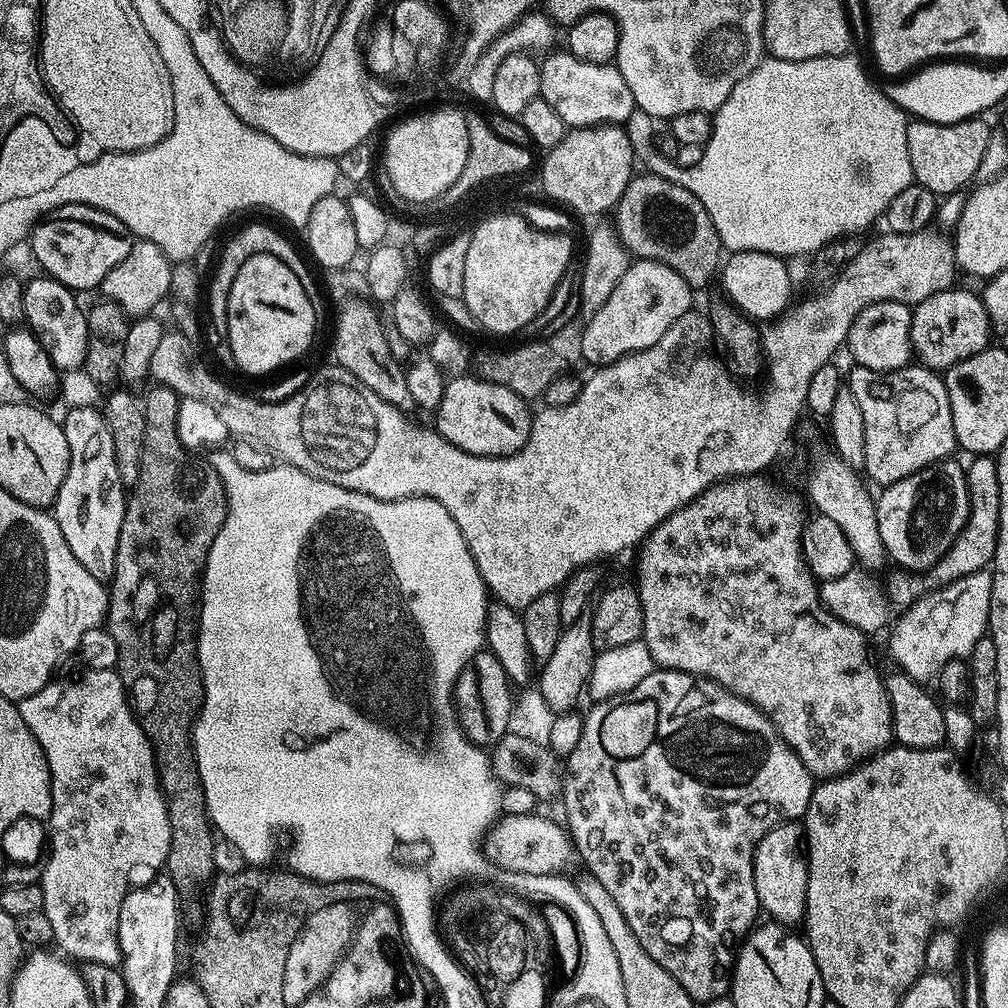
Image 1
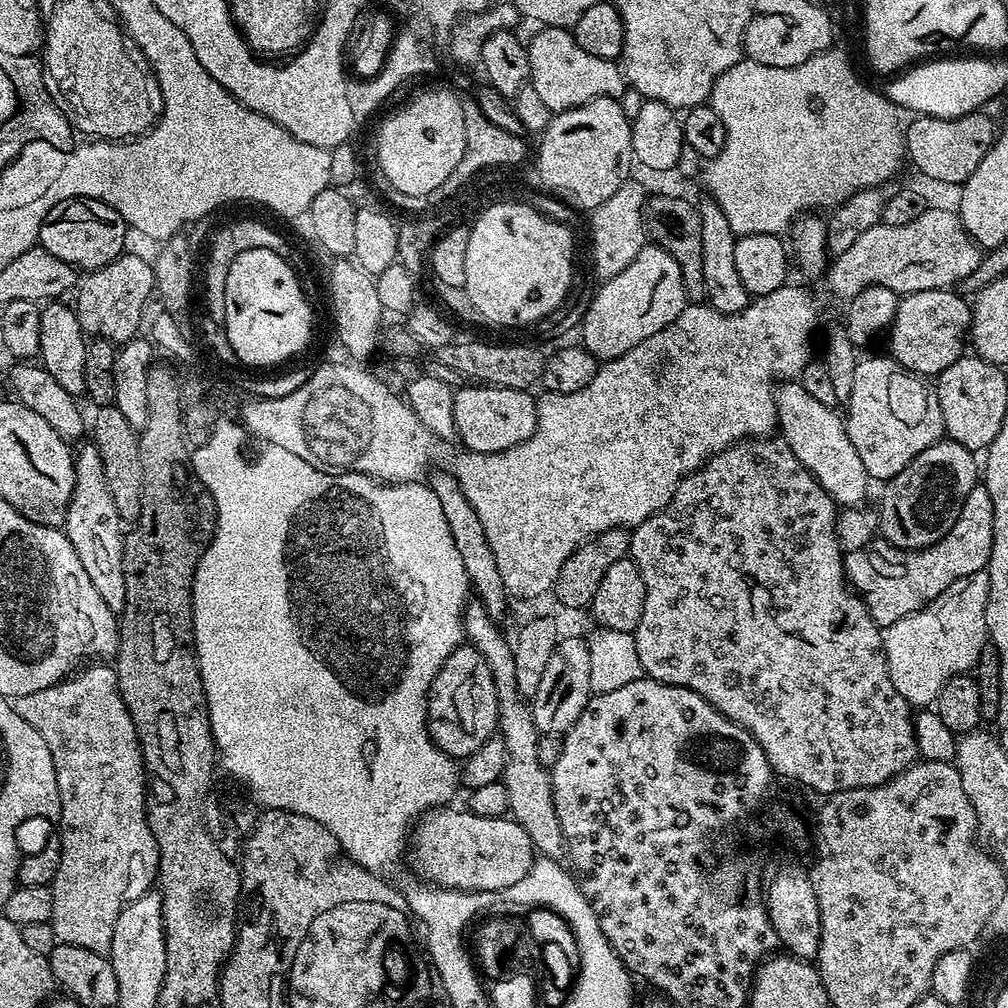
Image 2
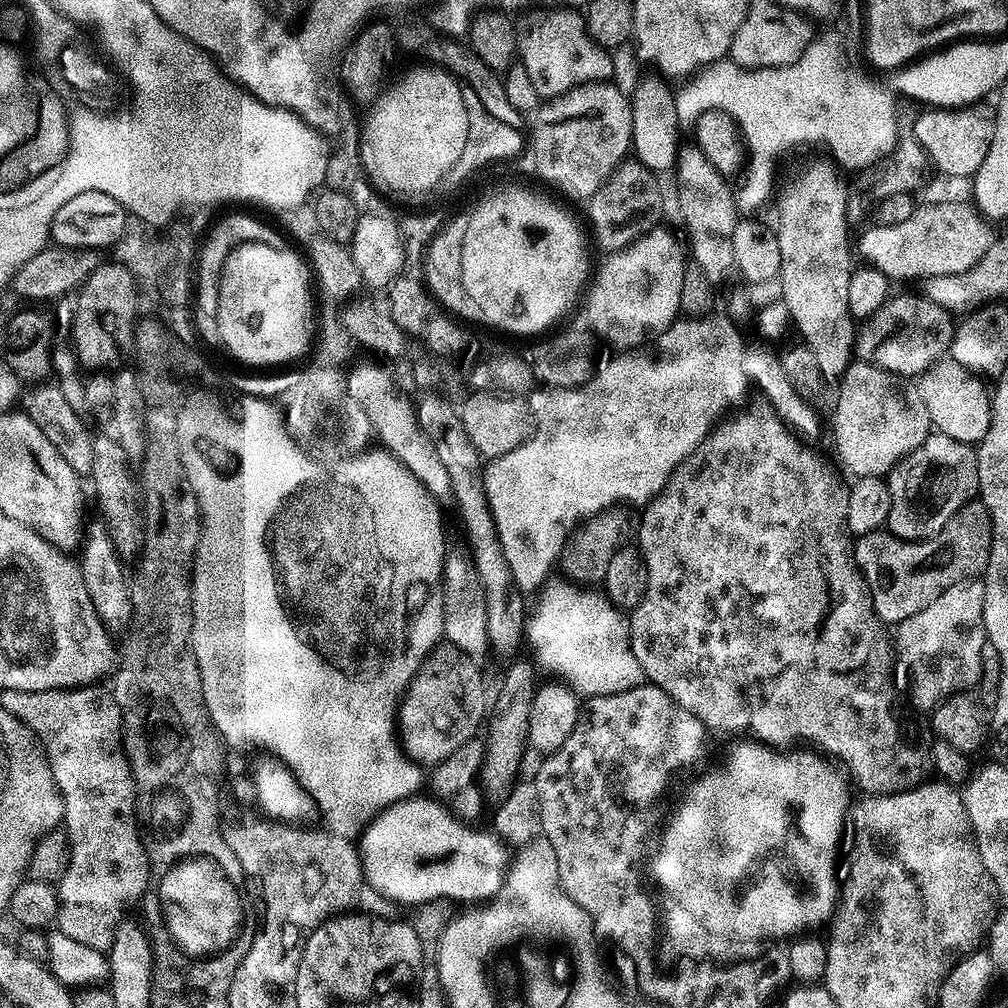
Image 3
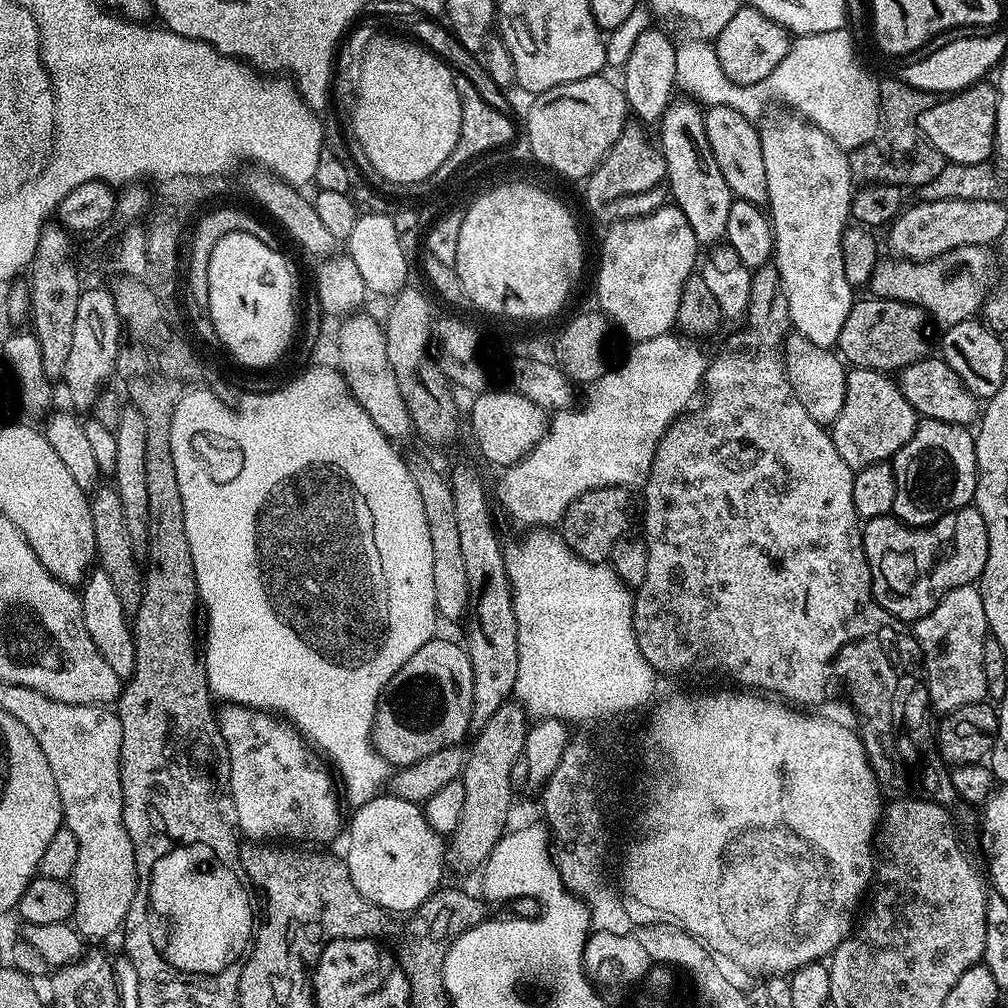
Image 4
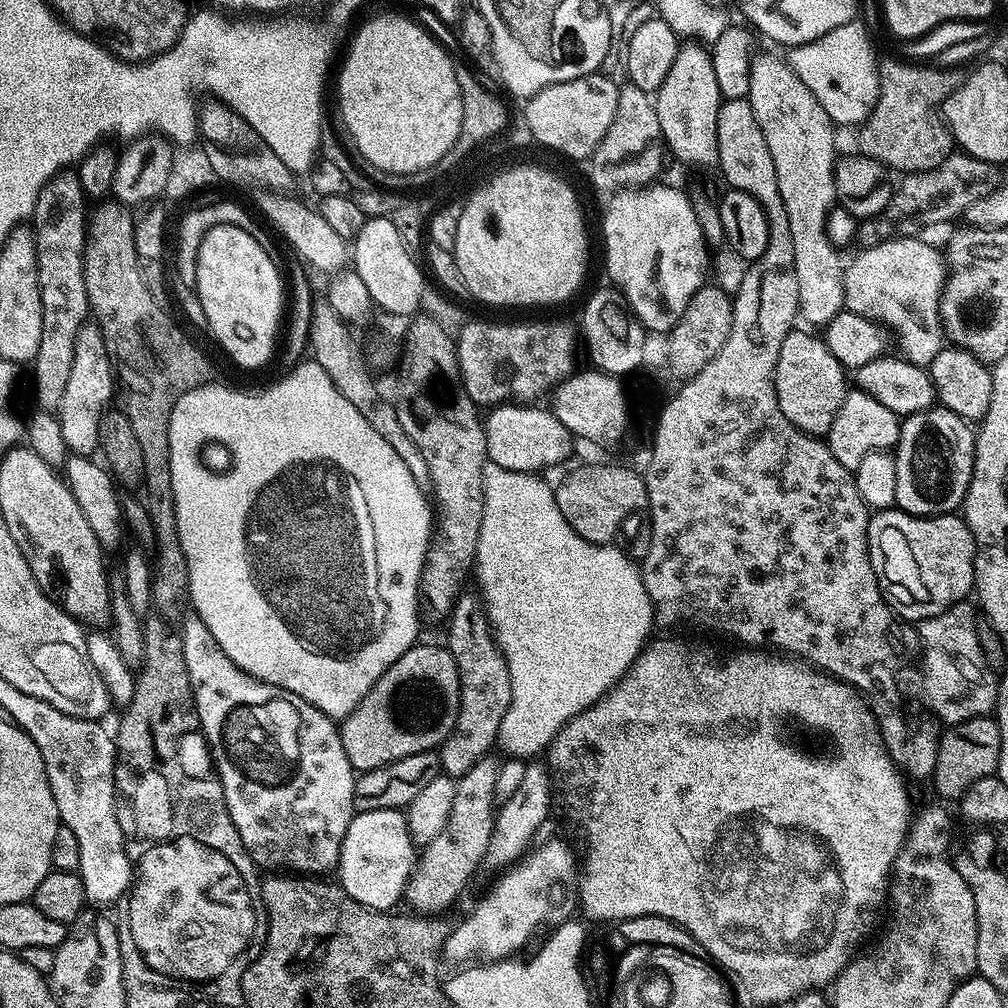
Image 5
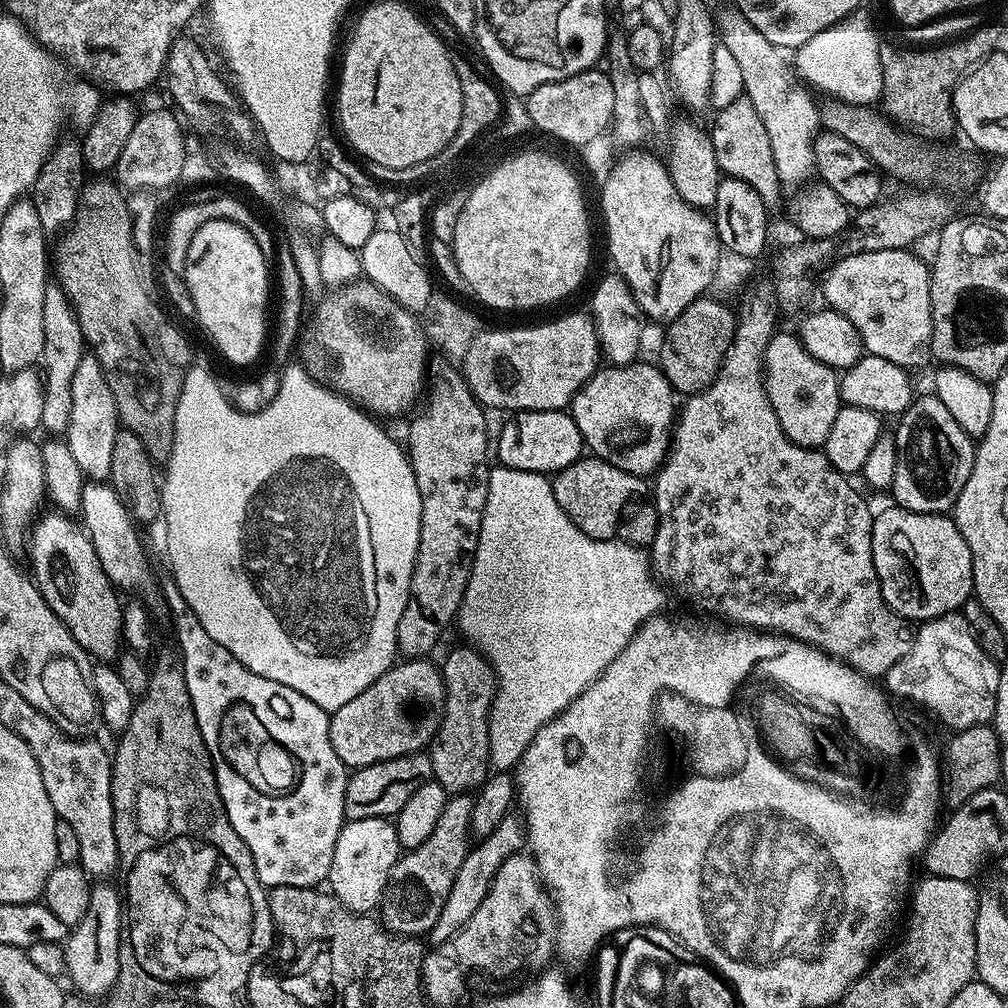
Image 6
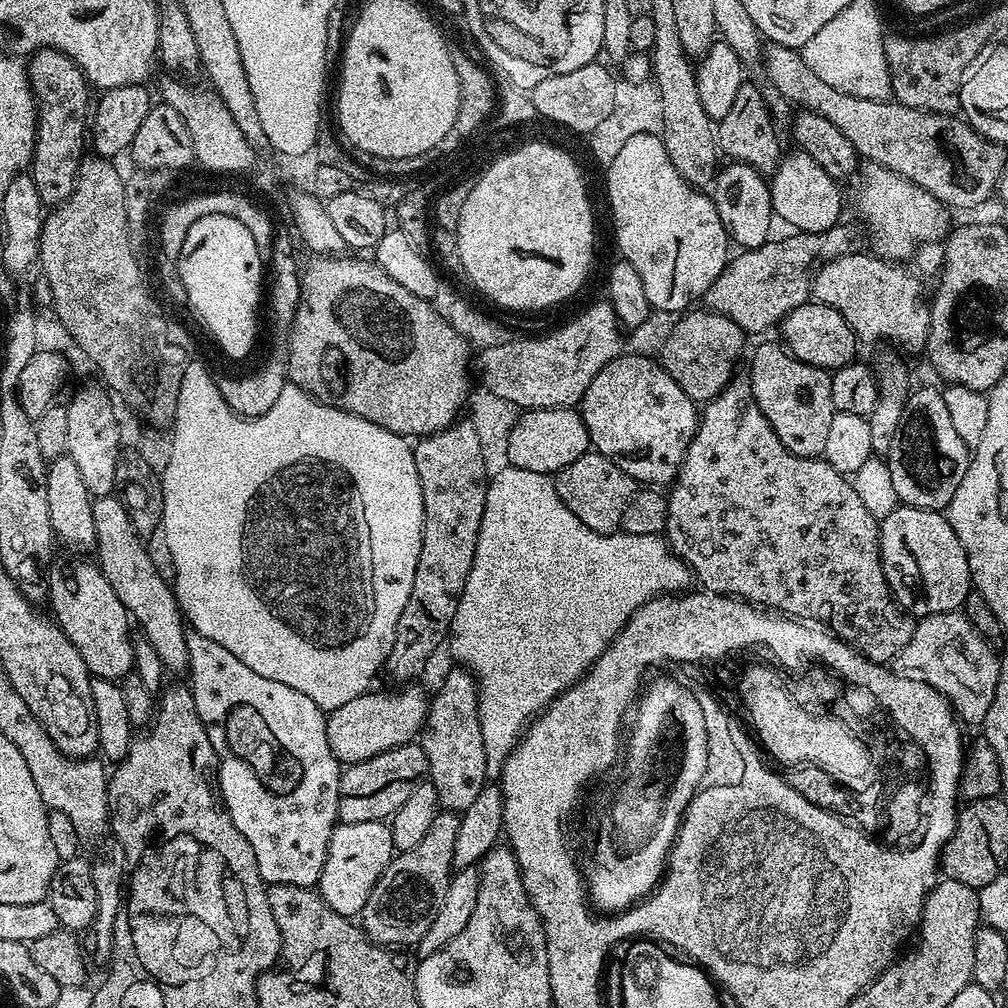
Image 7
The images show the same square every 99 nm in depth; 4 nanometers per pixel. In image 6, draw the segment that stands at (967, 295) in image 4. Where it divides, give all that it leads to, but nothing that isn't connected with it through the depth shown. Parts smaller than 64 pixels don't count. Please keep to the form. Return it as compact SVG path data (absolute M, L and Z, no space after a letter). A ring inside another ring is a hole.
M907 248L874 250L841 256L824 282L824 300L829 309L854 322L869 356L886 358L909 370L933 363L932 307L929 265Z

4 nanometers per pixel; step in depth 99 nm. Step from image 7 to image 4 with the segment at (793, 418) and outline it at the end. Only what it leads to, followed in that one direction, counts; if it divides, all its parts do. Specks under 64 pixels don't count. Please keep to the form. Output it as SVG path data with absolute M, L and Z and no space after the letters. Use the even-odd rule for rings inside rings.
M789 334L784 338L784 369L788 375L790 386L806 409L806 414L814 418L814 422L830 426L838 418L842 410L842 402L846 398L846 364L832 348L814 346L810 338L799 334Z

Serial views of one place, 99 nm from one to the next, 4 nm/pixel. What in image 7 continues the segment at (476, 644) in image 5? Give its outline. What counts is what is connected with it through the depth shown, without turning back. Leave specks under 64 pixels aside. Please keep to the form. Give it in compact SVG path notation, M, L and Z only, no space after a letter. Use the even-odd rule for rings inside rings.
M456 666L444 676L436 696L431 697L428 716L424 719L419 744L424 747L428 763L427 779L438 794L441 809L465 812L484 789L486 777L486 748L482 746L482 726L478 722L479 691L471 672Z

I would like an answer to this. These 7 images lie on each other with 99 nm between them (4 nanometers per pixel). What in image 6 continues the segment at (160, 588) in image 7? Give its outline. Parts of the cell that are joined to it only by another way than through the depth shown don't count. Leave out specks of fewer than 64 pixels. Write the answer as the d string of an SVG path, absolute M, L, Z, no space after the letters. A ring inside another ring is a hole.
M85 483L80 495L78 516L90 542L94 542L94 554L98 554L98 562L102 562L102 570L106 570L113 586L123 590L128 580L143 578L144 571L148 568L148 560L144 557L144 544L136 533L137 521L132 519L132 514L125 506L124 499L113 490L111 483Z

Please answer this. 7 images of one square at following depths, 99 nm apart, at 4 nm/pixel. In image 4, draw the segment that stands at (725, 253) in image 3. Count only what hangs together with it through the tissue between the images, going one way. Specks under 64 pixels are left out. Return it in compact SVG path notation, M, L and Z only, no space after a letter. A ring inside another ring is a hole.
M673 99L658 121L658 147L668 167L666 184L672 187L675 207L686 214L686 222L690 222L690 230L694 230L697 245L711 246L725 239L726 218L730 215L734 197L730 186L726 186L726 178L722 178L722 170L718 170L718 162L714 162L710 142L706 142L704 108L695 99L682 99L686 100Z

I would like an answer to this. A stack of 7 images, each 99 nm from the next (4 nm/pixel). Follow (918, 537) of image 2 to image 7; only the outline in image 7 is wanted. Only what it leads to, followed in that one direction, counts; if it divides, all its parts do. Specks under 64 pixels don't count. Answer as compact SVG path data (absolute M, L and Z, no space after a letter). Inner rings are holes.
M939 387L909 391L902 410L902 422L898 422L898 430L886 453L897 501L909 508L947 509L954 498L954 490L958 490L966 474L969 459L969 446L954 431L954 421L950 418L950 410L946 410L943 391Z

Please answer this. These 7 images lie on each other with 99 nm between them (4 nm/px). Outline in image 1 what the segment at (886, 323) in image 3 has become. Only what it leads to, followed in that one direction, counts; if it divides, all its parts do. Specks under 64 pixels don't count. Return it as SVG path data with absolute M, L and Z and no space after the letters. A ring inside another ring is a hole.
M953 286L944 292L930 294L930 298L912 308L912 350L915 359L926 368L947 370L978 354L983 348L989 347L988 332L990 325L984 301L966 287Z

